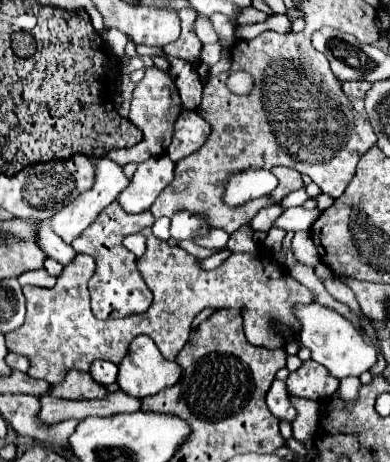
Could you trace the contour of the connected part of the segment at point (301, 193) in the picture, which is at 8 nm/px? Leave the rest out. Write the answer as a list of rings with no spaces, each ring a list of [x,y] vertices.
[[[301,188],[301,190],[297,190],[297,192],[287,194],[287,196],[281,200],[281,204],[283,204],[283,208],[289,208],[289,206],[301,206],[305,200],[309,200],[309,196],[307,196],[305,188]]]

